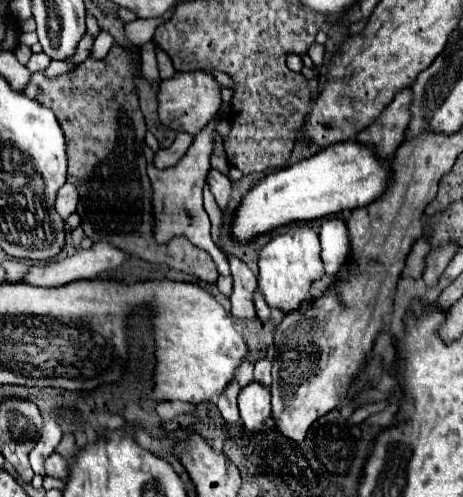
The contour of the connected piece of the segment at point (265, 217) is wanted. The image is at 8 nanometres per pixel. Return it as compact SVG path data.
M355 141L335 143L319 149L313 157L295 165L279 169L257 181L241 199L233 213L231 233L241 245L251 243L255 237L275 231L289 223L303 223L337 215L343 209L369 205L377 199L389 183L389 161L379 161L373 149L357 145Z

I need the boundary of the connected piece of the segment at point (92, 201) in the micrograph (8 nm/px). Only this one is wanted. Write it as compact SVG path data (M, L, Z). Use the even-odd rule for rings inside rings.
M113 45L105 59L87 57L73 73L65 73L55 79L47 79L45 73L33 73L25 95L41 101L43 107L49 107L65 133L69 155L67 181L79 191L77 213L81 215L85 235L93 239L93 243L107 241L149 263L165 263L171 265L171 269L183 271L201 281L217 283L219 271L207 251L193 247L185 237L175 237L159 247L153 237L155 217L151 205L151 183L143 155L147 127L135 87L135 75L141 65L135 63L139 63L139 59L135 59L133 49ZM91 99L97 103L97 109L87 113Z

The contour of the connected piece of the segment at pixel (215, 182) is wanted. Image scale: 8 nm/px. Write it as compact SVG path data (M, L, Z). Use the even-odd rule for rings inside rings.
M211 169L209 177L207 177L207 185L209 185L217 205L221 209L225 209L227 203L229 203L229 197L231 197L231 181L229 181L229 177L219 173L219 171L215 171L215 169Z

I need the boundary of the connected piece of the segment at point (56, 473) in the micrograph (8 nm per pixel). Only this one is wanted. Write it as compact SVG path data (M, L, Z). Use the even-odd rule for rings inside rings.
M53 453L47 461L45 461L45 469L51 477L57 477L57 479L67 479L69 475L69 463L59 455L59 453Z

